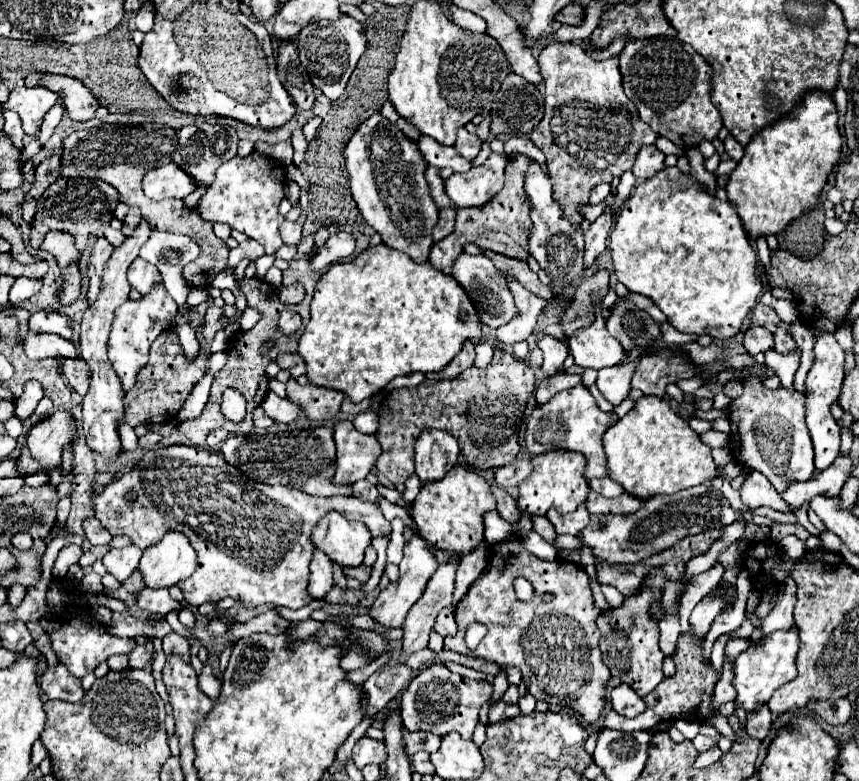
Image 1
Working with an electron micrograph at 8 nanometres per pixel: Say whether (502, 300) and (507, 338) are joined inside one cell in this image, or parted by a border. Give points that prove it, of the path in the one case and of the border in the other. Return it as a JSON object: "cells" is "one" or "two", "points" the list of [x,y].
{"cells":"two","points":[[493,331],[507,324],[517,314],[514,295],[508,286],[505,275]]}

